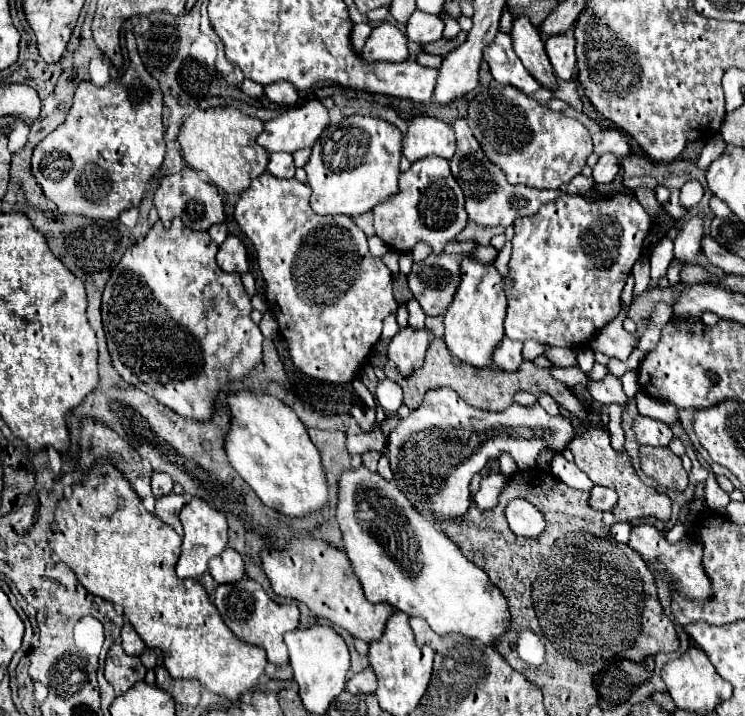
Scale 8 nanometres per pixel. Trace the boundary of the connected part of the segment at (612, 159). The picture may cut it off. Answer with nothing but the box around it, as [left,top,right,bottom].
[593,153,619,183]

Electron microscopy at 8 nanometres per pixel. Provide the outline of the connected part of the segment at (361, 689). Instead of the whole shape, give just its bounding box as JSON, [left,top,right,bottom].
[347,667,377,693]

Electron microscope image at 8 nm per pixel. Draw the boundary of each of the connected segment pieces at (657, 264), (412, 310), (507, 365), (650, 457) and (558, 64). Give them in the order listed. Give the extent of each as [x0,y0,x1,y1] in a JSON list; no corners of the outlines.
[[649,237,673,289],[407,299,425,329],[493,337,523,371],[639,446,687,491],[545,31,575,81]]

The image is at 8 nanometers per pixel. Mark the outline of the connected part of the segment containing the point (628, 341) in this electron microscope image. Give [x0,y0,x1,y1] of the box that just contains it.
[589,309,649,361]

